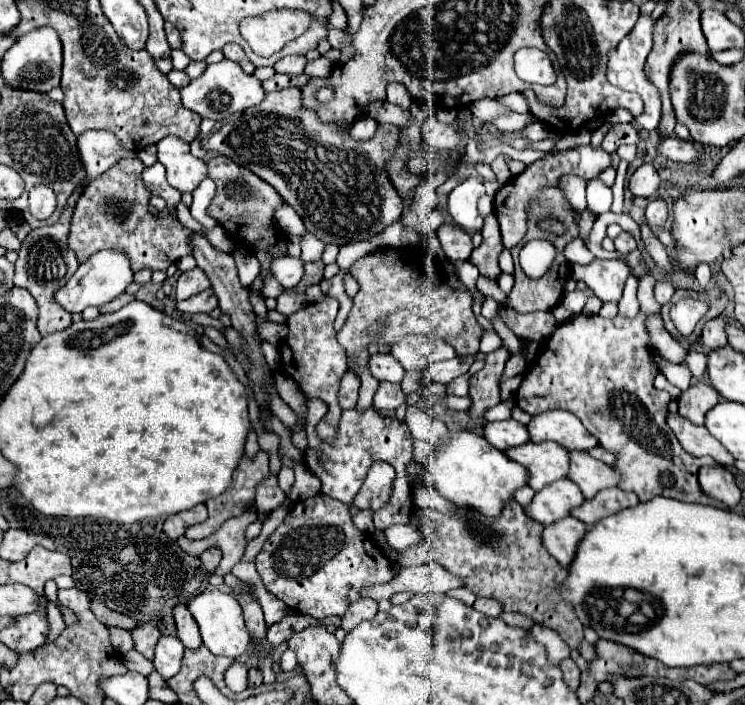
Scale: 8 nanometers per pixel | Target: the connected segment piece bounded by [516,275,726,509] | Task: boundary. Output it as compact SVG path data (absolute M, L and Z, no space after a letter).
M644 275L640 279L640 287L638 287L640 315L634 319L624 319L620 315L614 319L604 319L600 315L580 313L578 317L574 317L574 321L566 321L558 325L552 337L548 339L544 351L530 365L516 393L516 405L532 417L550 409L564 409L564 411L574 413L582 421L582 425L600 441L600 445L618 457L614 465L622 473L622 481L618 487L624 491L634 491L640 501L650 501L662 495L662 497L672 497L678 501L706 503L706 505L726 509L722 501L708 497L700 489L700 483L698 483L698 469L704 465L714 465L714 459L712 457L698 459L698 457L688 455L682 449L676 435L666 425L668 403L672 397L668 391L660 391L652 385L654 377L658 375L658 369L652 363L652 355L648 347L650 337L648 337L644 321L648 315L660 313L660 303L654 299L654 293L652 293L654 285L656 285L654 275Z

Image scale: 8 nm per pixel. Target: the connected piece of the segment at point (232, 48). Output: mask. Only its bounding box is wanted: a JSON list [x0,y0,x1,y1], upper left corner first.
[222,43,256,75]

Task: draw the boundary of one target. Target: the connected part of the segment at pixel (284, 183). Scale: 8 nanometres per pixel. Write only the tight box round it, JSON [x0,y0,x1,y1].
[202,89,402,245]

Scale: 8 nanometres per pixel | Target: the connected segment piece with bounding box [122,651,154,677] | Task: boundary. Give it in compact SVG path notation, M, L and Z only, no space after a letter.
M136 651L124 653L122 661L126 661L126 667L128 667L130 671L138 671L138 673L142 673L144 677L148 677L148 675L154 671L154 665L152 665L150 661L146 661L142 655L138 655Z

